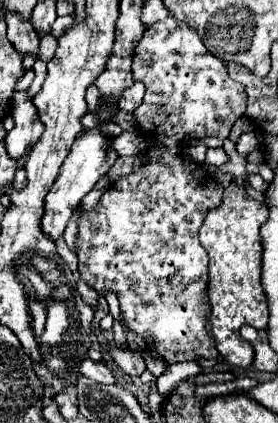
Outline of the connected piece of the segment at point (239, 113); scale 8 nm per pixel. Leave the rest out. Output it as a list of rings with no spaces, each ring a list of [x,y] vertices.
[[[166,17],[144,31],[144,37],[136,45],[134,79],[146,85],[144,101],[134,109],[134,119],[142,129],[140,135],[146,141],[148,161],[134,173],[114,181],[100,197],[94,211],[86,211],[78,221],[76,255],[82,281],[90,285],[98,295],[114,291],[120,301],[120,321],[126,329],[146,341],[146,349],[158,353],[168,363],[216,359],[216,347],[208,333],[208,255],[198,241],[198,231],[206,213],[222,203],[222,187],[202,171],[198,163],[184,155],[184,139],[218,137],[226,139],[232,125],[244,117],[246,93],[244,85],[232,81],[220,59],[216,59],[200,41],[200,37],[174,17]]]

